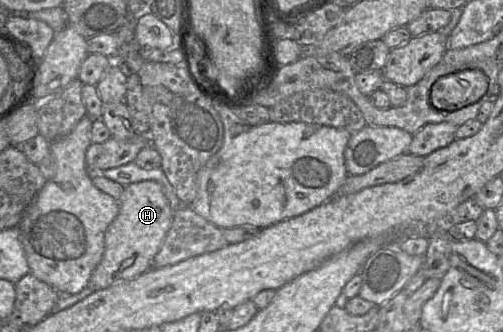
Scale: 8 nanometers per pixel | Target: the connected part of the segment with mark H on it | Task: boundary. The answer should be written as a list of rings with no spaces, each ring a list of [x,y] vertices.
[[[140,181],[124,186],[118,200],[119,213],[105,233],[103,257],[91,274],[89,286],[94,291],[129,281],[146,272],[169,231],[174,212],[159,183]]]

